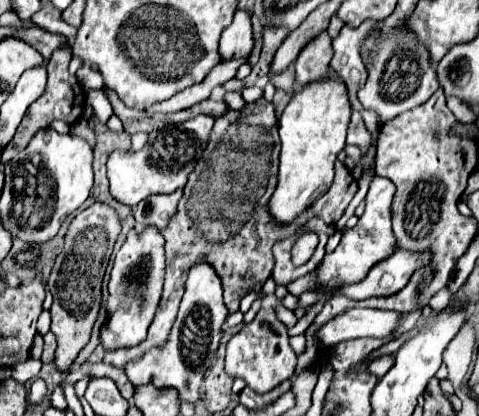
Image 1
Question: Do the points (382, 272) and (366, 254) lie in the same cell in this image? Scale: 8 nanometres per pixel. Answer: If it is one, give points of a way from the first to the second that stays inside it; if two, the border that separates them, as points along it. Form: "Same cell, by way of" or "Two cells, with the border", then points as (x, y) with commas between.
Two cells, with the border (335, 293), (336, 290), (345, 289), (346, 286), (354, 286), (355, 283), (361, 282), (377, 263), (388, 259), (396, 248)

